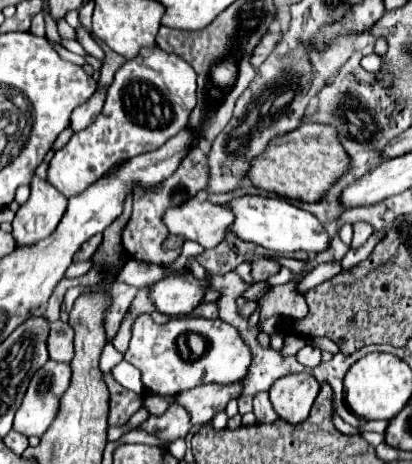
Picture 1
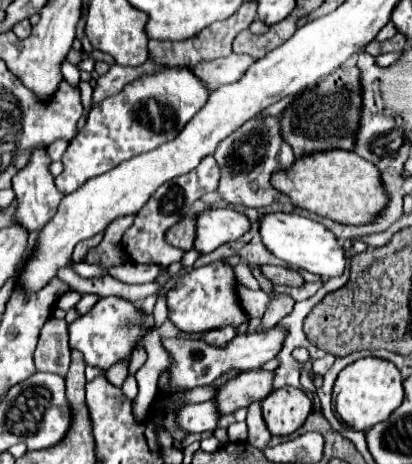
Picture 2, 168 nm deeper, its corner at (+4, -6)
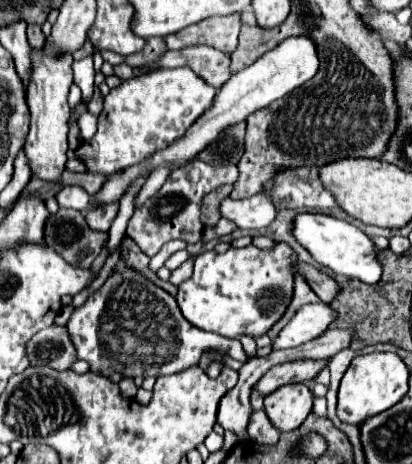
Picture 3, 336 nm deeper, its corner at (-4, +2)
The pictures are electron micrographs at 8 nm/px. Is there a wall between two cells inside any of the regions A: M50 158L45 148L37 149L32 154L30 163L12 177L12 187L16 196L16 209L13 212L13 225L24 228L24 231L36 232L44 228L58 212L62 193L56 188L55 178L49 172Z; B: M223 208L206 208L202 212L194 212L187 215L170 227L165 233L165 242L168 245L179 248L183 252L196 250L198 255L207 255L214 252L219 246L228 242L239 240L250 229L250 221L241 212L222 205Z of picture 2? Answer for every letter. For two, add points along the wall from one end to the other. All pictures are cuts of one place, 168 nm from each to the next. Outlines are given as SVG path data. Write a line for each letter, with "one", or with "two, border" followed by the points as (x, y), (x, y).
A: one
B: two, border (194, 213), (194, 231), (193, 249)

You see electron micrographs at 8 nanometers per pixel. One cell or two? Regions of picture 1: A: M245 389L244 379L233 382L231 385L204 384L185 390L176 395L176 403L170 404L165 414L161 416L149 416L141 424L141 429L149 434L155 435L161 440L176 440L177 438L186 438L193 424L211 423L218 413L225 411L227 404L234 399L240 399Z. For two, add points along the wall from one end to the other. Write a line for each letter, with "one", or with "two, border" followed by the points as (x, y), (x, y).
A: two, border (174, 403), (181, 405), (186, 410), (192, 424)

